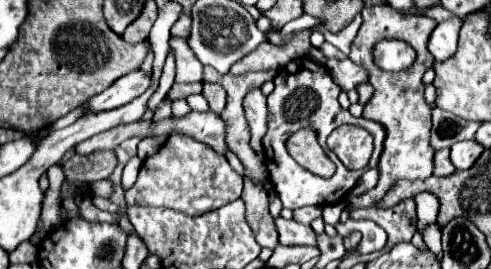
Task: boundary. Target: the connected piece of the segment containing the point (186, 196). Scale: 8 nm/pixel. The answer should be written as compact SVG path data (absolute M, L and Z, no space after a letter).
M172 133L160 153L142 163L136 183L126 191L126 205L162 205L194 217L236 201L242 193L242 185L242 177L226 159L220 159L216 151L208 149L208 145L186 135Z

